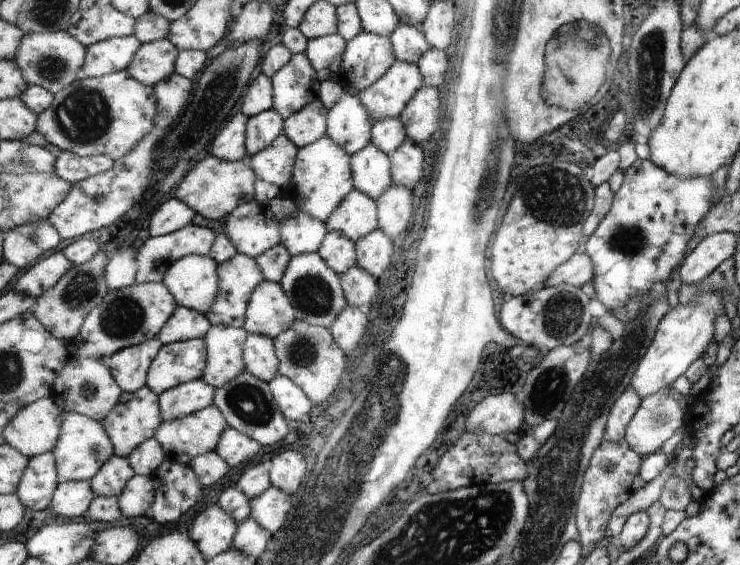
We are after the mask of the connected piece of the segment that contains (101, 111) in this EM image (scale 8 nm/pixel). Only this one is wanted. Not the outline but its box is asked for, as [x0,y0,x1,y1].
[38,69,160,162]

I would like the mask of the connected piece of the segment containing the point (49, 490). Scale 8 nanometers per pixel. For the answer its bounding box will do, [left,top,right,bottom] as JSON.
[18,452,60,510]

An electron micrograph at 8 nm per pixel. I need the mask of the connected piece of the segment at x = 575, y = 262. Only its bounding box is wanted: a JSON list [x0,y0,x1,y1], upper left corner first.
[547,250,595,286]

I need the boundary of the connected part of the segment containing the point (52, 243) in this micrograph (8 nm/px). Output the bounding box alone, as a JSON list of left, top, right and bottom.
[5,218,62,269]

